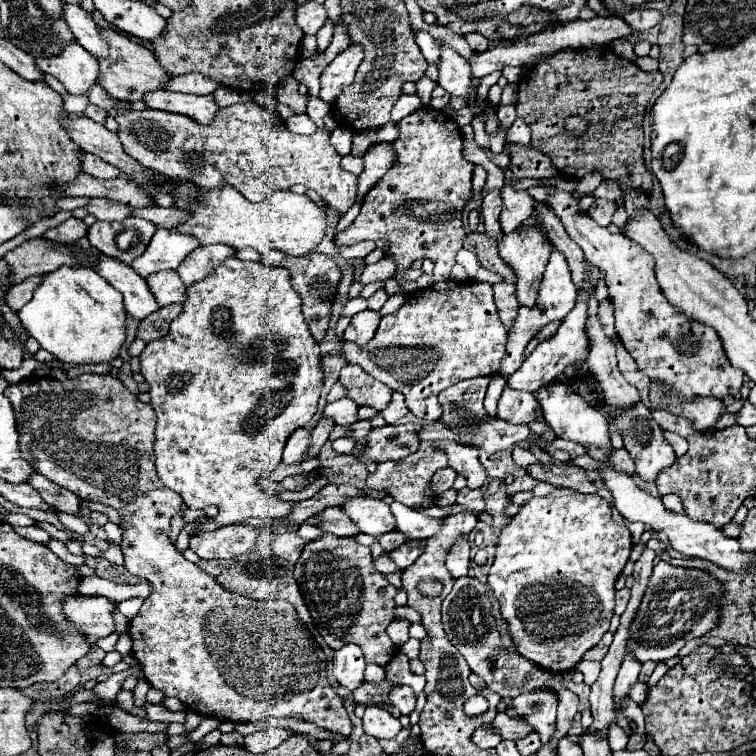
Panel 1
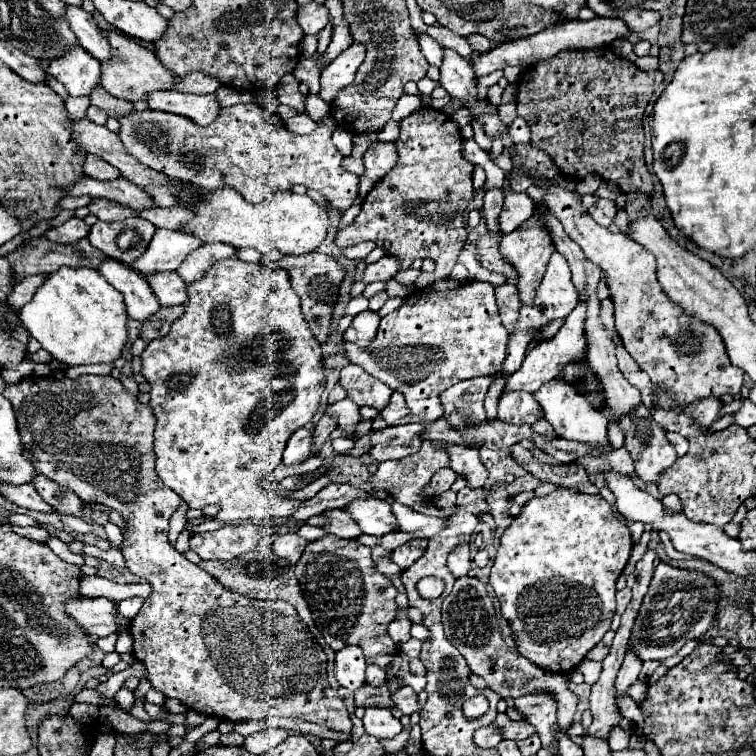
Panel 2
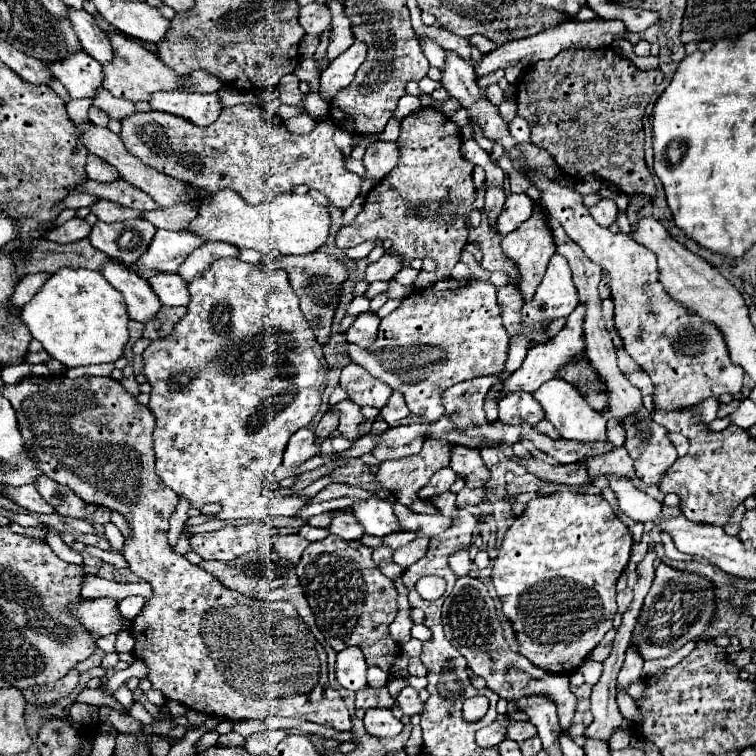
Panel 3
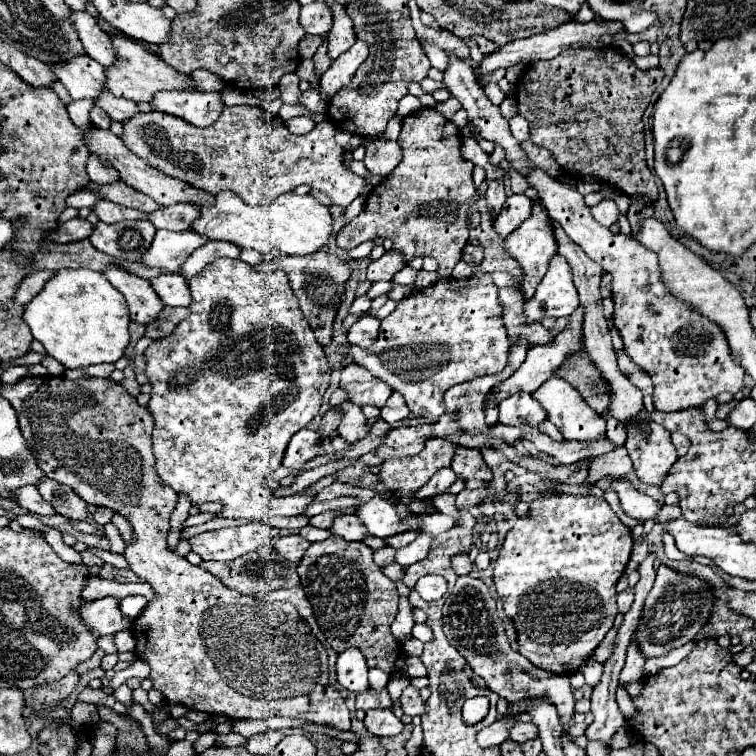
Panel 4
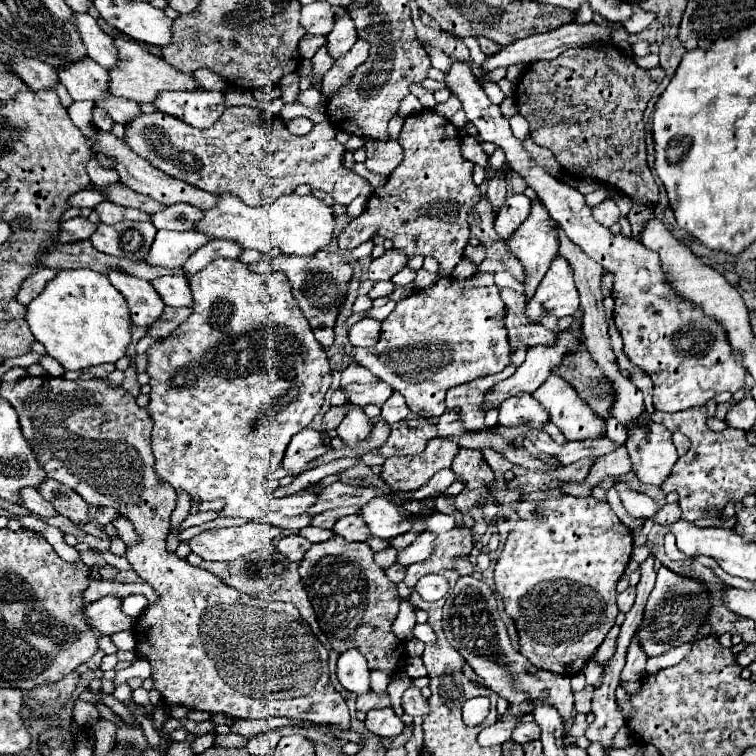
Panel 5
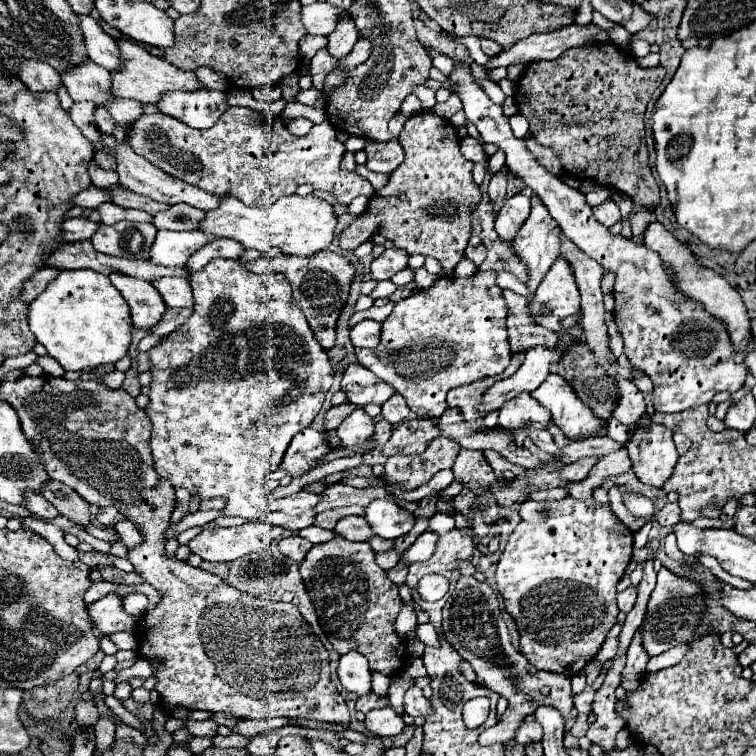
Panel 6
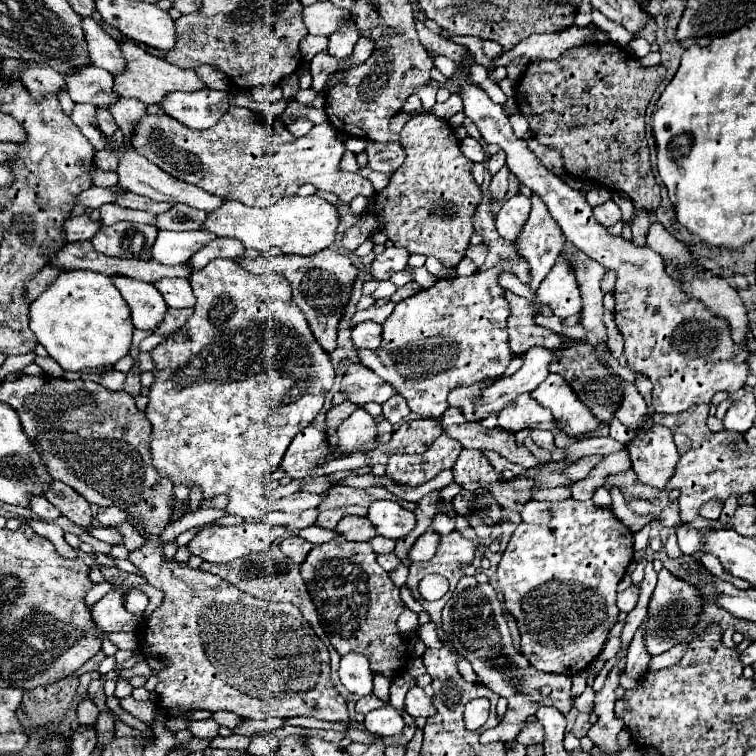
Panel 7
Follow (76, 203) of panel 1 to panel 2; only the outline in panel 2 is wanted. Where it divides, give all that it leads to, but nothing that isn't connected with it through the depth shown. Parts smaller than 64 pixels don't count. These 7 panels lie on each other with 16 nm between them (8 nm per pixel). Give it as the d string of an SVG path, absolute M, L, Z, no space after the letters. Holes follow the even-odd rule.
M64 196L58 206L60 206L62 210L76 210L76 208L80 208L80 206L86 206L90 200L92 200L90 196Z

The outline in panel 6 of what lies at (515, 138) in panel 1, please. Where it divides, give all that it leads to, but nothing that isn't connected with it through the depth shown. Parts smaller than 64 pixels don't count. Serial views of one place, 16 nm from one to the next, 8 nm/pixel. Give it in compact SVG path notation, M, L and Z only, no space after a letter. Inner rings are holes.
M514 114L510 118L510 126L512 126L512 132L516 138L526 138L528 136L528 120L522 116L522 114Z

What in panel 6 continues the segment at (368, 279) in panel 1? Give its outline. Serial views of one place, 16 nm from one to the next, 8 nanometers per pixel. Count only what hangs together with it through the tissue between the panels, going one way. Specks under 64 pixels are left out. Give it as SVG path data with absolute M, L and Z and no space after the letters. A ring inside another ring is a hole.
M388 248L382 256L374 258L370 264L370 280L390 280L396 272L406 268L408 254L398 248Z

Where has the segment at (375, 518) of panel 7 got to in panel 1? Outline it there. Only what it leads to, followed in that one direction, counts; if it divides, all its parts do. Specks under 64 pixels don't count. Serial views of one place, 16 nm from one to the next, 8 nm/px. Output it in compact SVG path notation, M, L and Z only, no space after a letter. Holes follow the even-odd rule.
M356 496L348 500L348 504L342 504L340 510L348 514L348 518L360 528L364 534L380 536L384 532L394 530L394 518L390 514L390 506L384 504L378 498L364 498Z

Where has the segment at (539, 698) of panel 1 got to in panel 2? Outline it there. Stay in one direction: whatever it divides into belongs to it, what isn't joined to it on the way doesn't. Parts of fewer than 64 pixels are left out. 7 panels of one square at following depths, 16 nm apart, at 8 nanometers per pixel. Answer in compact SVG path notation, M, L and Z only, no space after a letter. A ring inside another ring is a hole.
M548 692L524 694L518 700L518 712L524 714L524 708L526 722L536 728L542 744L548 746L556 734L556 698Z

